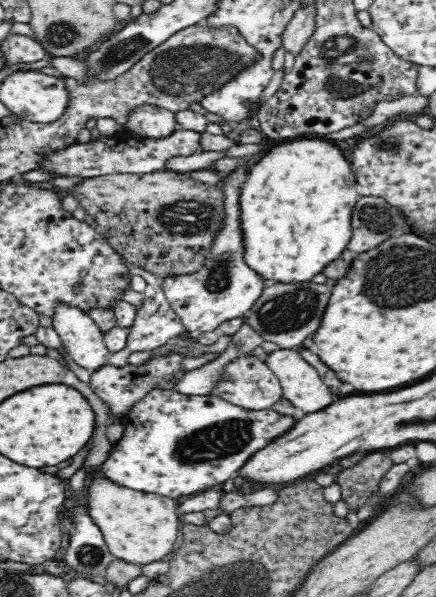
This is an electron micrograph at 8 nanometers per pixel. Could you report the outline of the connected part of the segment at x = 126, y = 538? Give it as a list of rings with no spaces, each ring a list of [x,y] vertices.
[[[101,476],[91,481],[87,499],[88,511],[90,511],[88,514],[103,533],[110,553],[115,555],[117,559],[144,566],[148,563],[154,563],[154,561],[160,561],[174,551],[174,543],[178,539],[178,521],[180,519],[174,498],[136,491]]]

